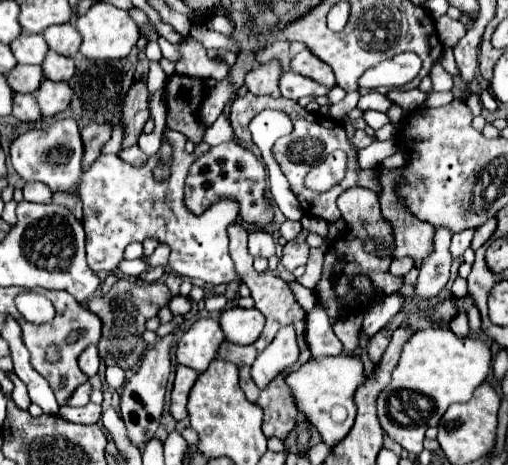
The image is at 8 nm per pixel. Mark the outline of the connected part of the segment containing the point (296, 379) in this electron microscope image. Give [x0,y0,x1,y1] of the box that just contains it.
[287,355,365,447]

